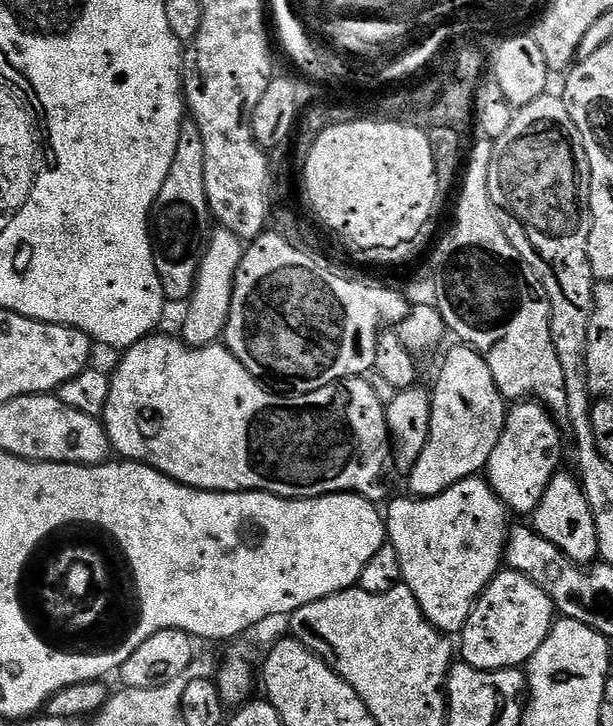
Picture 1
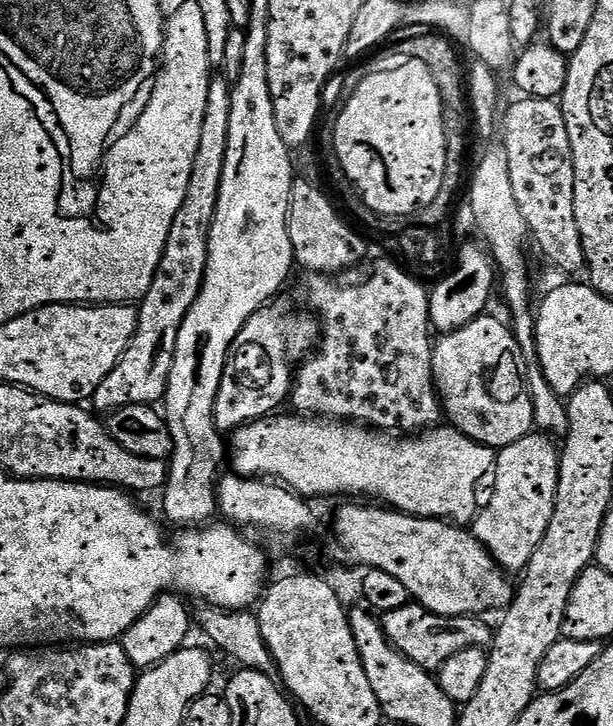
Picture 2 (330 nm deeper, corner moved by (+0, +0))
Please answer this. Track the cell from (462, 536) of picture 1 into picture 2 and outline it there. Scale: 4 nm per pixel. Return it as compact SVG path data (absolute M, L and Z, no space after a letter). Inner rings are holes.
M529 434L496 452L488 505L477 511L470 525L476 541L492 555L505 573L523 573L538 542L542 542L546 534L546 526L550 526L560 477L560 453L557 445L551 443L555 444L547 435Z

